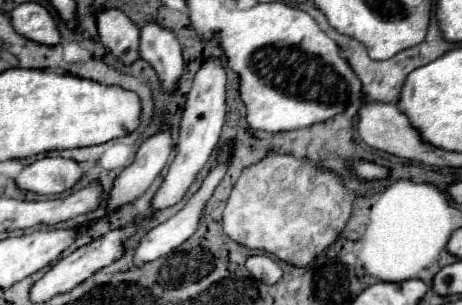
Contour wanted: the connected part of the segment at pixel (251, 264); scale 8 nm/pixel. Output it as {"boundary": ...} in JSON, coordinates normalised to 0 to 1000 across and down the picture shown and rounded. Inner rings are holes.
{"boundary":[[[539,839],[530,872],[556,918],[565,918],[574,931],[595,931],[613,898],[604,866],[578,839]]]}

